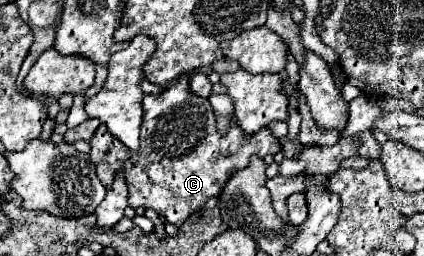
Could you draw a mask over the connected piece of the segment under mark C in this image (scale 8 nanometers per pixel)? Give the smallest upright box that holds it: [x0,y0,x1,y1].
[89,76,282,226]

